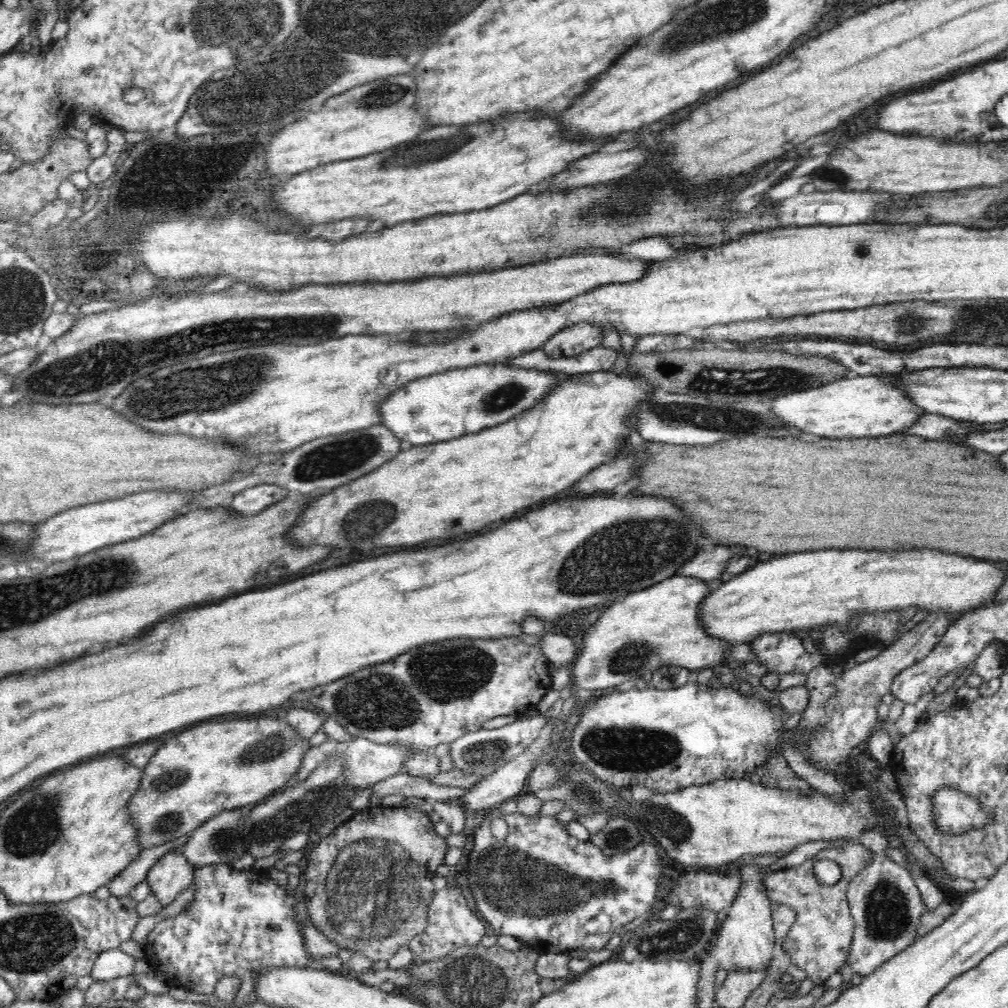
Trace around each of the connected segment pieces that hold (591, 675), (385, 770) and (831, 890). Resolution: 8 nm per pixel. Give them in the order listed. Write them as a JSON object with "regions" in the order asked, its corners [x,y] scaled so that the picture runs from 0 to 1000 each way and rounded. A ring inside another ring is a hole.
{"regions":[[[[672,569],[613,594],[595,609],[591,619],[585,621],[585,625],[577,633],[577,640],[573,639],[573,649],[564,663],[565,667],[567,666],[567,677],[563,681],[566,681],[568,686],[579,684],[581,687],[595,685],[601,688],[617,678],[643,673],[658,661],[676,661],[684,666],[702,663],[709,666],[718,665],[724,657],[716,656],[723,652],[724,645],[729,639],[724,640],[716,634],[700,630],[700,625],[692,614],[695,595],[704,586],[700,576]]],[[[356,731],[344,736],[327,734],[317,738],[317,740],[307,742],[306,746],[302,748],[294,769],[297,775],[304,774],[306,769],[313,762],[315,762],[316,758],[321,758],[325,752],[339,751],[339,753],[342,753],[342,765],[340,766],[342,774],[339,775],[344,776],[344,779],[350,782],[367,782],[379,773],[387,772],[387,770],[391,770],[391,767],[401,765],[399,757],[411,747],[411,745],[405,745],[405,743],[395,739],[377,739]]],[[[843,835],[827,842],[815,842],[804,853],[768,864],[762,871],[760,883],[764,893],[790,904],[789,916],[771,940],[781,944],[786,958],[795,959],[801,970],[809,976],[817,976],[824,966],[833,964],[834,958],[841,954],[848,922],[840,892],[842,875],[854,861],[862,858],[866,850],[864,847],[865,844],[859,842],[855,836]],[[812,853],[827,853],[832,857],[834,871],[827,879],[817,879],[810,872],[806,861]]]]}

